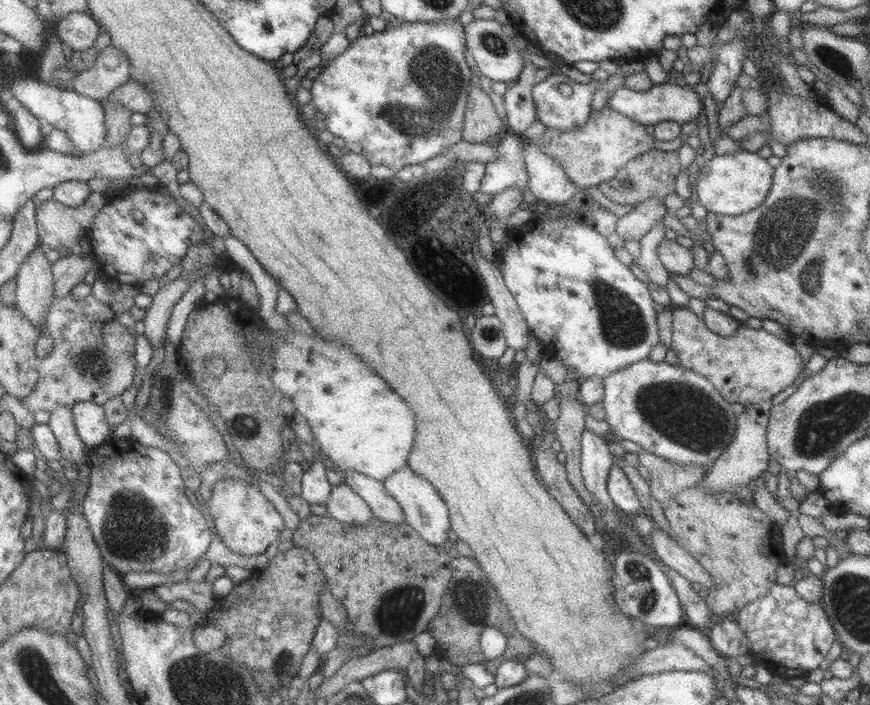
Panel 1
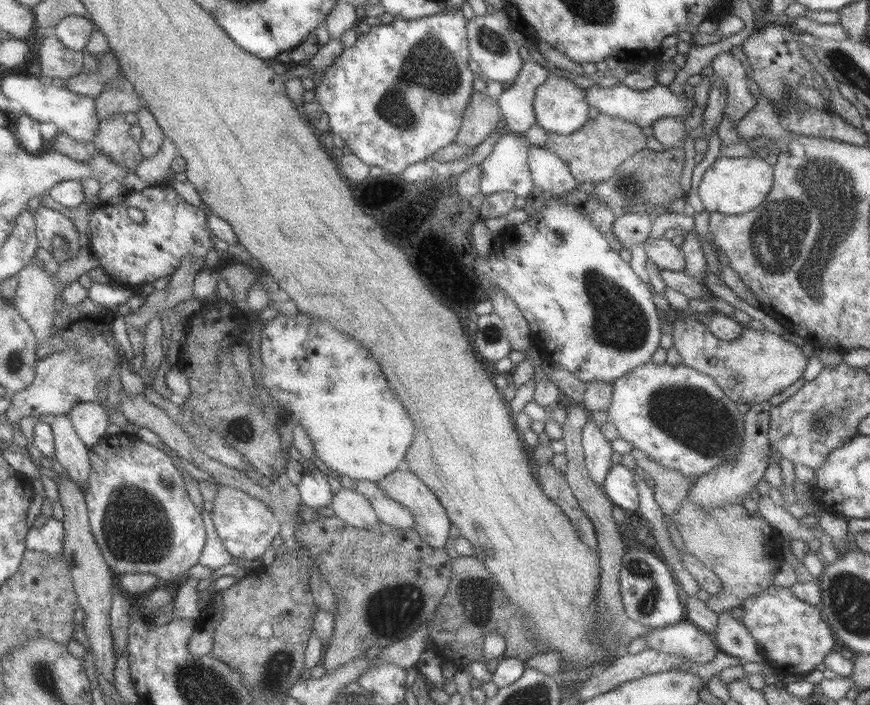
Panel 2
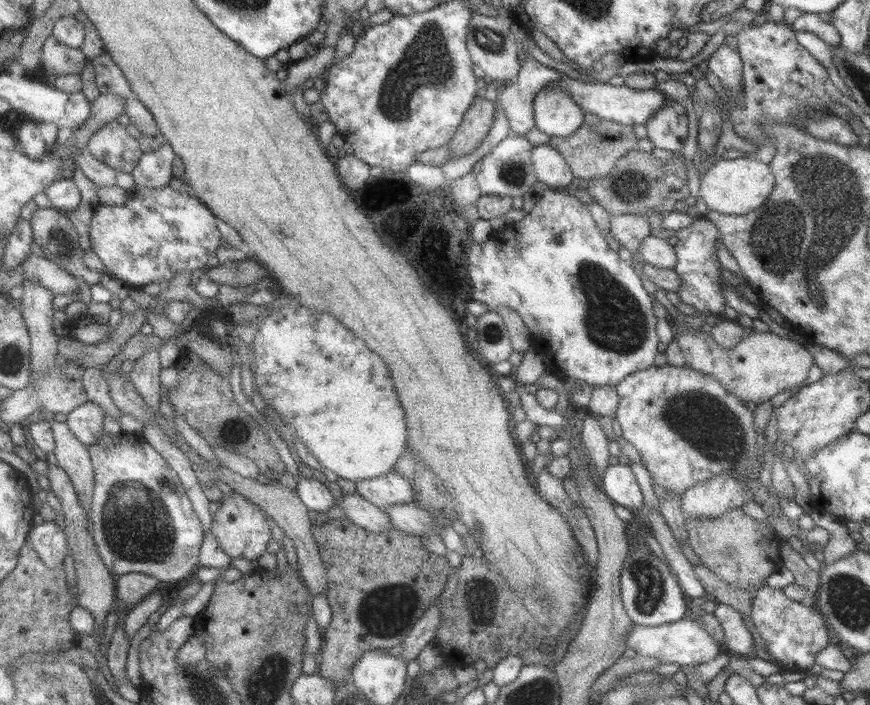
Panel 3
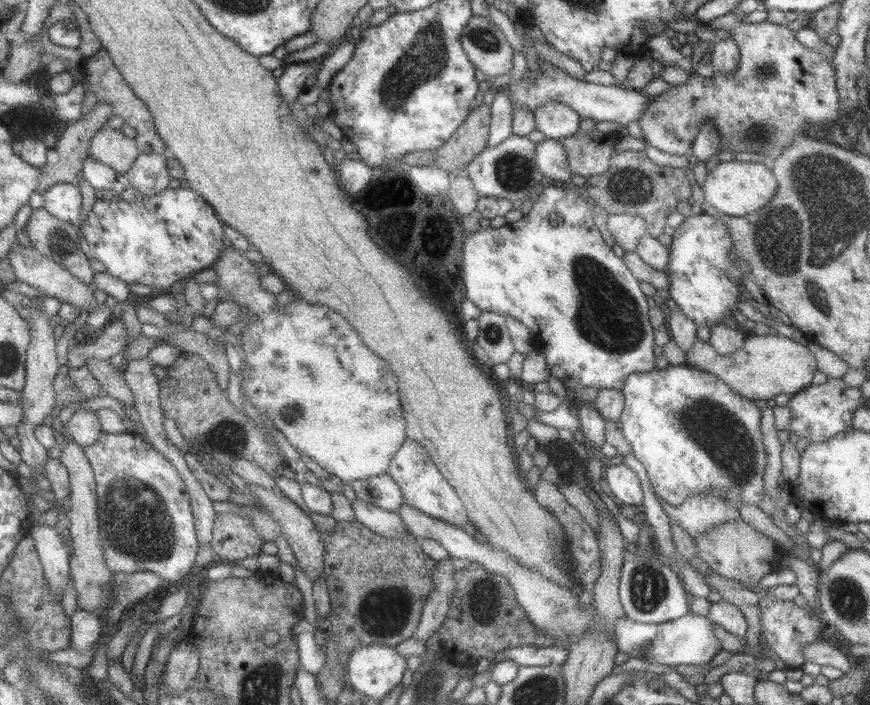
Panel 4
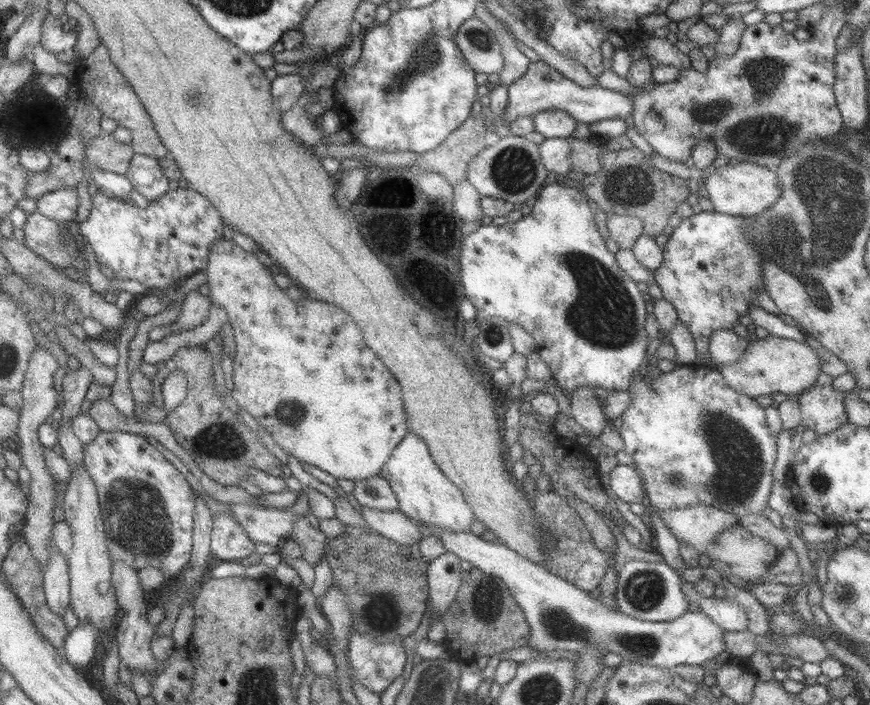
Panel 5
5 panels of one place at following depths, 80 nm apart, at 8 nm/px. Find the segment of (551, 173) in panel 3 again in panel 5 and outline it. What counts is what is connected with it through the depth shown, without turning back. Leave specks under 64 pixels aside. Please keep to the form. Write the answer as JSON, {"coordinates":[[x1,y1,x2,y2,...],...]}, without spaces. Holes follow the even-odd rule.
{"coordinates":[[546,138,538,144,541,162,547,172,554,172,559,176,567,176,570,171,570,140,569,138]]}

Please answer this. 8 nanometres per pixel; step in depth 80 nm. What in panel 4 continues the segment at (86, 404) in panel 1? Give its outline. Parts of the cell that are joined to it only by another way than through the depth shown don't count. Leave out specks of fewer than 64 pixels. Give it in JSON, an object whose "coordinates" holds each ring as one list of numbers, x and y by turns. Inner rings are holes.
{"coordinates":[[78,408,64,426,71,440,81,448,95,443,102,434,99,419,93,410]]}

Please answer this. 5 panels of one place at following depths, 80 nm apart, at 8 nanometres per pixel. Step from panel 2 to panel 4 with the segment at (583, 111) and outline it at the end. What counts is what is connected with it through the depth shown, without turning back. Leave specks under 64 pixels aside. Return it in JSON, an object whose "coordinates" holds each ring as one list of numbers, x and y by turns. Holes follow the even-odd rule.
{"coordinates":[[553,101,542,104,534,112,534,125,547,138,571,136,579,130,580,116,574,110]]}

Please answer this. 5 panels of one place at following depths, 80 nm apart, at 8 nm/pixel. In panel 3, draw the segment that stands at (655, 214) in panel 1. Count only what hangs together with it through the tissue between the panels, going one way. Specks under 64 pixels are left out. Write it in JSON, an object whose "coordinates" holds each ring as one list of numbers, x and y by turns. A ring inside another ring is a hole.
{"coordinates":[[611,215,611,235,630,253,638,252,639,243,651,234,650,230,650,222,643,215]]}

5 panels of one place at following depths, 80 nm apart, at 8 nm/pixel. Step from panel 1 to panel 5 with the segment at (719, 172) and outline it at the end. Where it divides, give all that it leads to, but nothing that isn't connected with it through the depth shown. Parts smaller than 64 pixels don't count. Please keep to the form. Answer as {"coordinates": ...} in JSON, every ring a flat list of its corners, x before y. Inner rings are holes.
{"coordinates":[[751,162,723,165,704,174,703,182,711,210,738,217,751,217,767,210,775,204,782,191,779,177,773,169]]}

